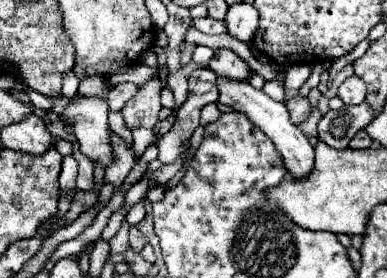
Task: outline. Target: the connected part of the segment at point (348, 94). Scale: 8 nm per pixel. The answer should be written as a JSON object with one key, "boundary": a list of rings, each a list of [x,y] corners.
{"boundary":[[[351,76],[347,78],[339,90],[337,96],[345,102],[345,104],[361,104],[365,100],[365,84],[359,76]]]}

